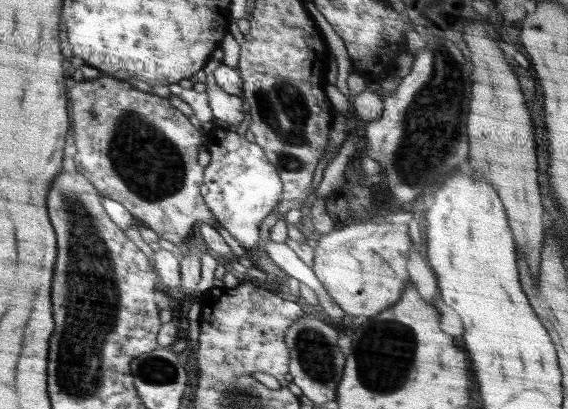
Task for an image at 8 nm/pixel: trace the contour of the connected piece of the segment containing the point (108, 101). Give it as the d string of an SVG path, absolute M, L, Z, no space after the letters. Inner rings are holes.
M106 74L94 79L82 79L70 92L68 92L70 100L72 100L72 120L74 120L74 144L76 144L76 156L74 156L74 164L80 172L84 172L84 176L98 188L103 196L112 200L120 201L126 207L132 216L136 217L142 225L149 226L157 233L160 238L169 240L177 246L183 246L192 231L193 224L197 220L212 226L220 226L218 219L212 215L212 211L206 206L203 196L200 193L200 185L203 183L204 166L198 163L198 152L200 146L205 144L204 138L200 138L200 133L189 122L188 117L180 110L174 108L166 97L156 95L154 92L144 92L137 89L128 80L121 81Z

